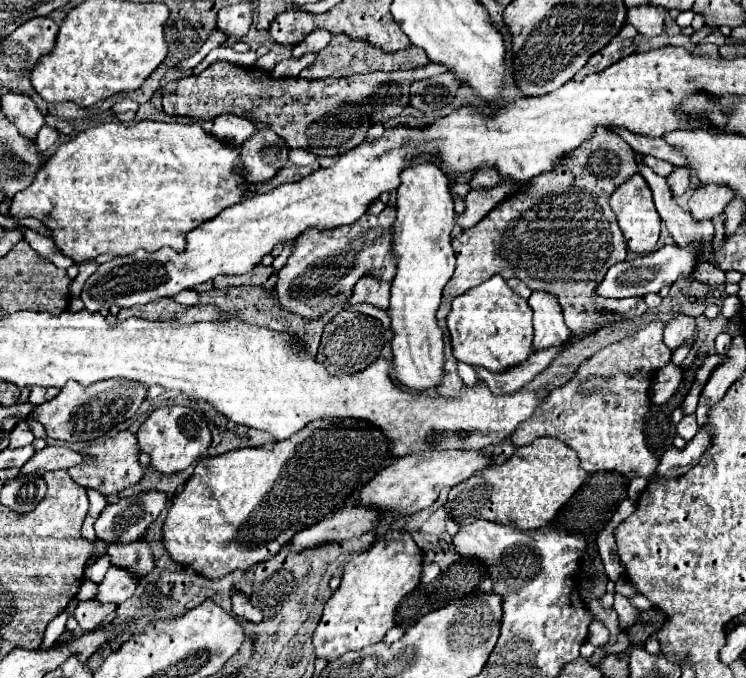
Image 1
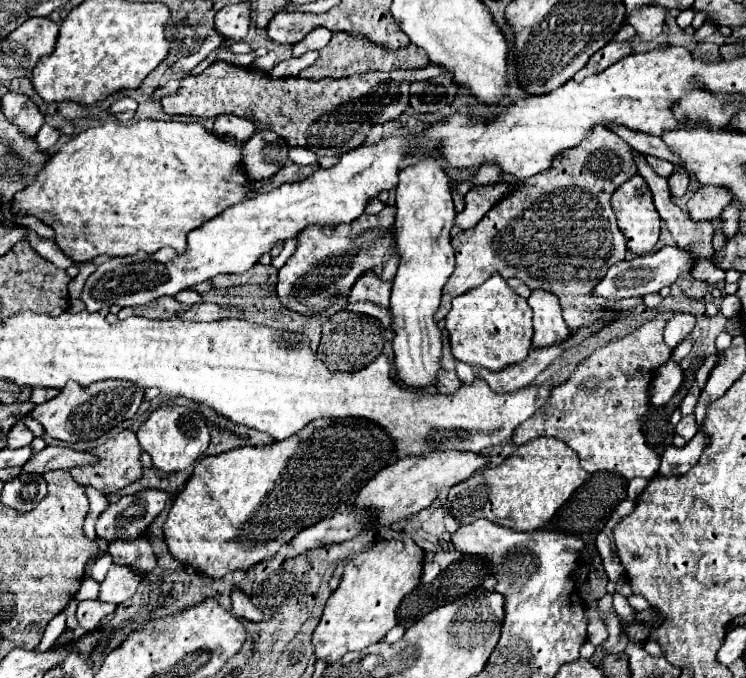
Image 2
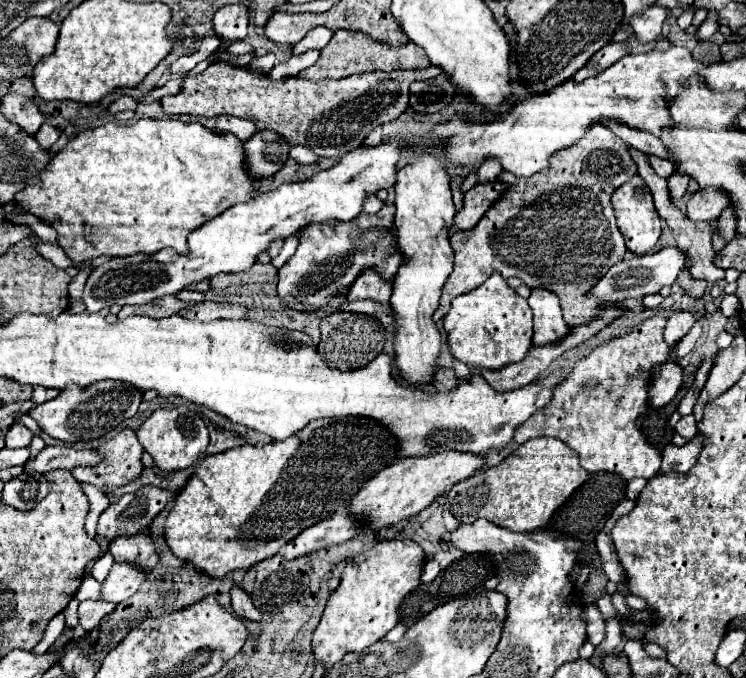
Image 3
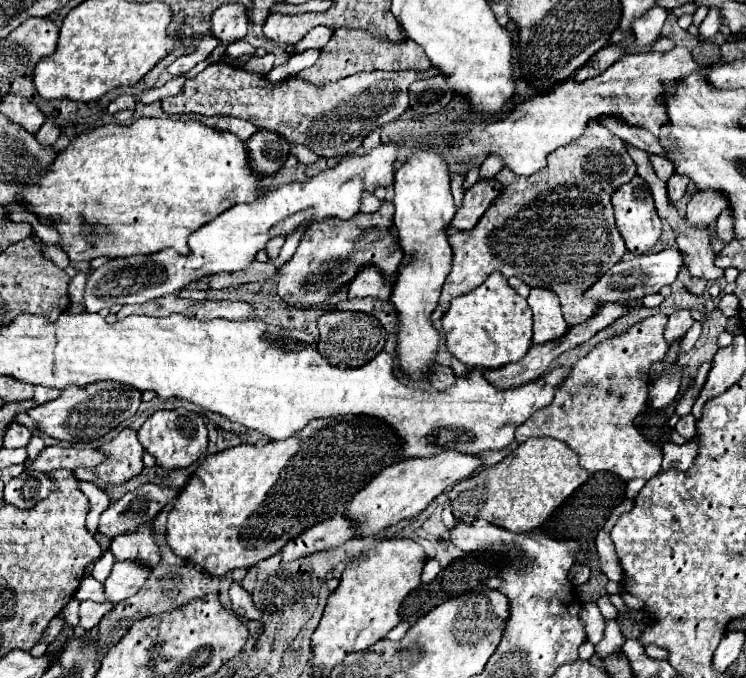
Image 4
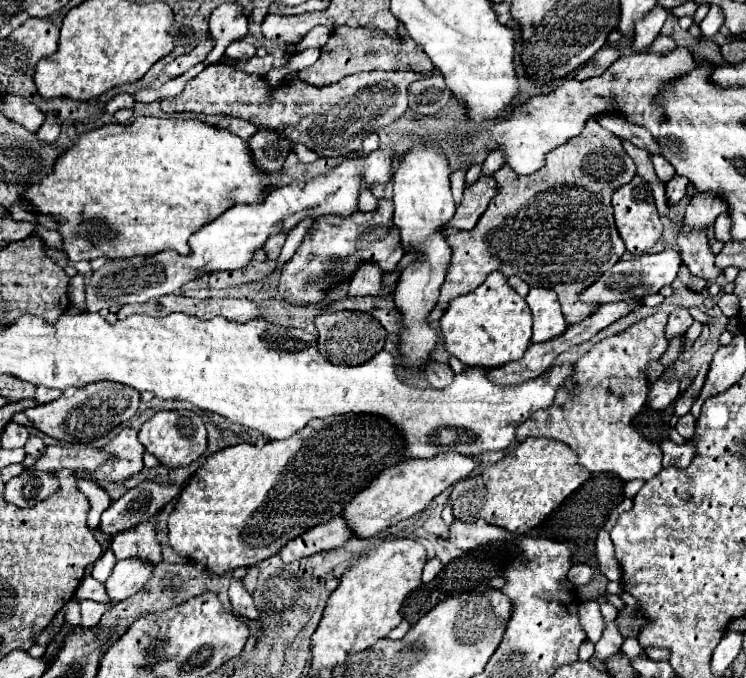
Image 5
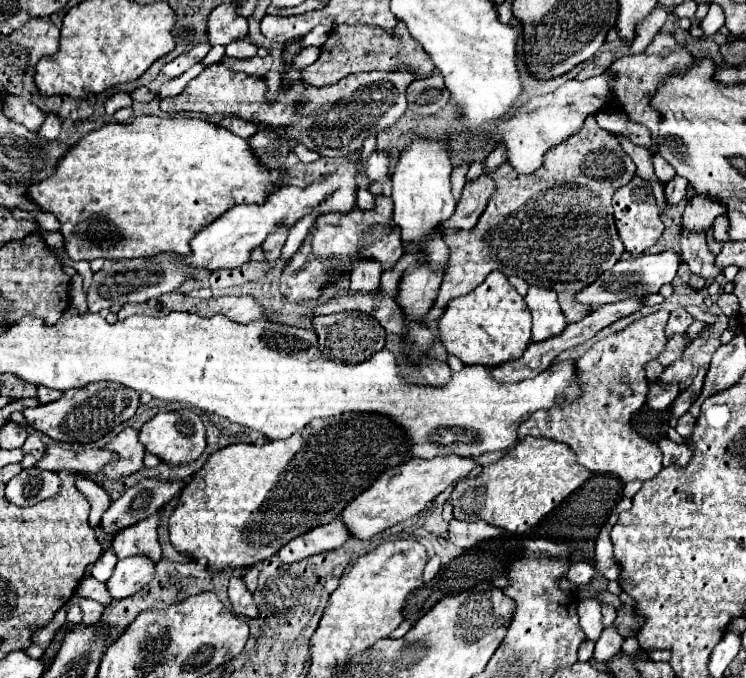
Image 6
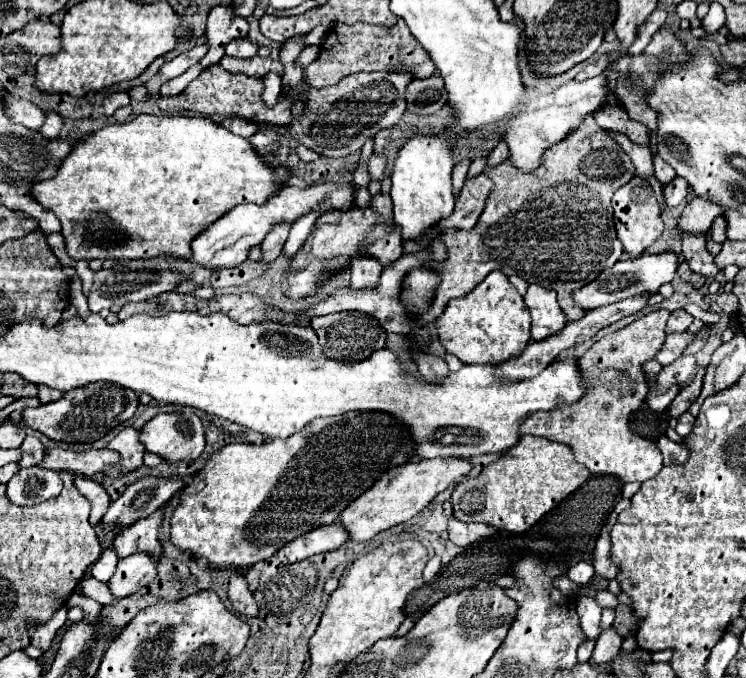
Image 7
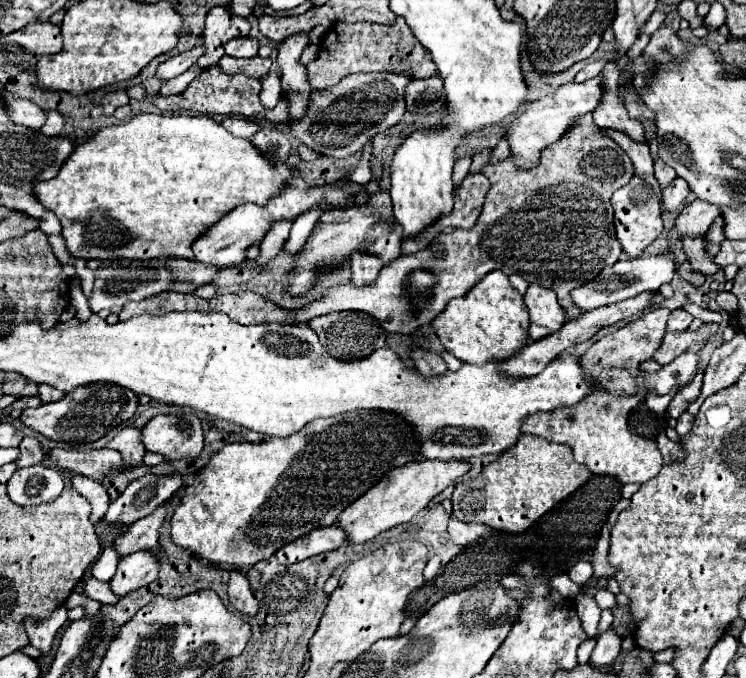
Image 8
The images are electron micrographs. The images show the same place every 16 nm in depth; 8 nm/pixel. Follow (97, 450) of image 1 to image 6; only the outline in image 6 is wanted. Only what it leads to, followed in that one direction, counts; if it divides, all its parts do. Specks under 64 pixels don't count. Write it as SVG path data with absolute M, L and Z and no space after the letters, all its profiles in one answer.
M124 428L116 438L112 438L106 444L106 450L118 454L116 462L108 462L100 472L88 476L88 474L78 474L84 478L92 478L98 484L104 480L122 480L142 468L142 456L144 456L144 446L138 440L138 432L134 428Z

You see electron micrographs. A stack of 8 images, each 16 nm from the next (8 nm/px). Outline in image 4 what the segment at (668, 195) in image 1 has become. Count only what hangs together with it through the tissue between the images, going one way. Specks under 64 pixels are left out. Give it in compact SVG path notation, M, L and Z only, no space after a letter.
M628 146L628 150L630 150L632 160L634 160L636 166L638 166L638 174L646 180L646 184L650 186L650 190L652 190L652 194L654 194L654 202L656 202L658 214L660 214L662 218L666 218L668 224L670 224L670 228L674 230L676 244L678 244L678 248L684 252L684 256L686 256L686 260L688 260L688 270L690 274L696 278L704 278L704 280L708 280L708 282L714 282L714 280L722 278L722 276L724 276L724 270L720 270L720 268L714 264L716 254L714 250L712 250L712 246L710 246L710 226L700 226L700 228L698 228L698 226L690 224L688 220L684 220L684 216L682 216L678 210L674 210L674 204L668 200L666 182L660 180L660 178L656 176L656 172L652 172L652 164L648 164L648 154L646 154L646 152L640 152L638 148L634 150L632 146Z

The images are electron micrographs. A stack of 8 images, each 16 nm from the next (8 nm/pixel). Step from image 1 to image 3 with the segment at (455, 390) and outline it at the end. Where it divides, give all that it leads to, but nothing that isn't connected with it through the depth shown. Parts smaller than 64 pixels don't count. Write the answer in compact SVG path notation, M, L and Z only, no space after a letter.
M440 368L438 376L436 376L436 382L434 382L434 390L436 392L448 392L456 386L456 380L458 380L458 376L454 372L450 372L446 368Z

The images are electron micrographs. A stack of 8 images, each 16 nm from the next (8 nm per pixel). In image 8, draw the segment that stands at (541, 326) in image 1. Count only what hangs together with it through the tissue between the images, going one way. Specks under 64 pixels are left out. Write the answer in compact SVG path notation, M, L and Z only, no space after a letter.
M530 284L524 296L524 302L530 310L530 338L542 340L554 332L558 332L564 322L564 310L556 302L556 292L542 288L538 284Z

